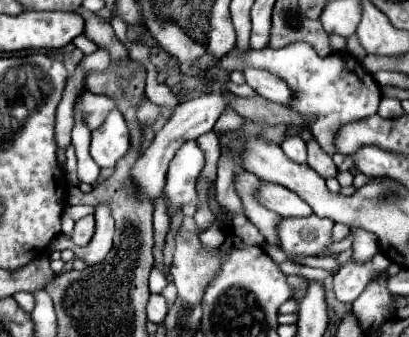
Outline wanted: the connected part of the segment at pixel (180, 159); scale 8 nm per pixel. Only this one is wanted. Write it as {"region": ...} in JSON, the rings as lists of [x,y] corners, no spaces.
{"region":[[[195,141],[185,143],[179,147],[175,157],[169,163],[167,183],[163,189],[163,195],[169,199],[169,207],[181,207],[185,203],[199,204],[197,193],[195,193],[195,181],[203,169],[205,157],[203,151],[197,147]]]}

